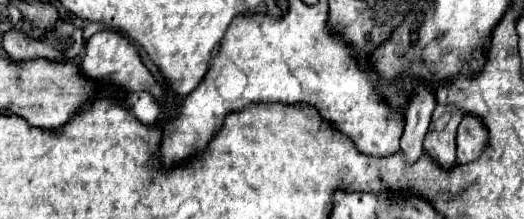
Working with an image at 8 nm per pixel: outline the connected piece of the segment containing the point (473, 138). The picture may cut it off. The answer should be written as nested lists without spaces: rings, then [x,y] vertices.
[[[464,114],[456,136],[456,162],[466,164],[480,158],[488,148],[488,138],[490,134],[484,122],[474,114]]]

